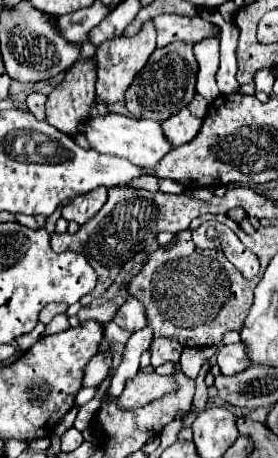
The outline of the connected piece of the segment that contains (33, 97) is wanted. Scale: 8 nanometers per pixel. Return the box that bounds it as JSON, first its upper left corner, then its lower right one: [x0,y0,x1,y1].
[26,92,46,120]

